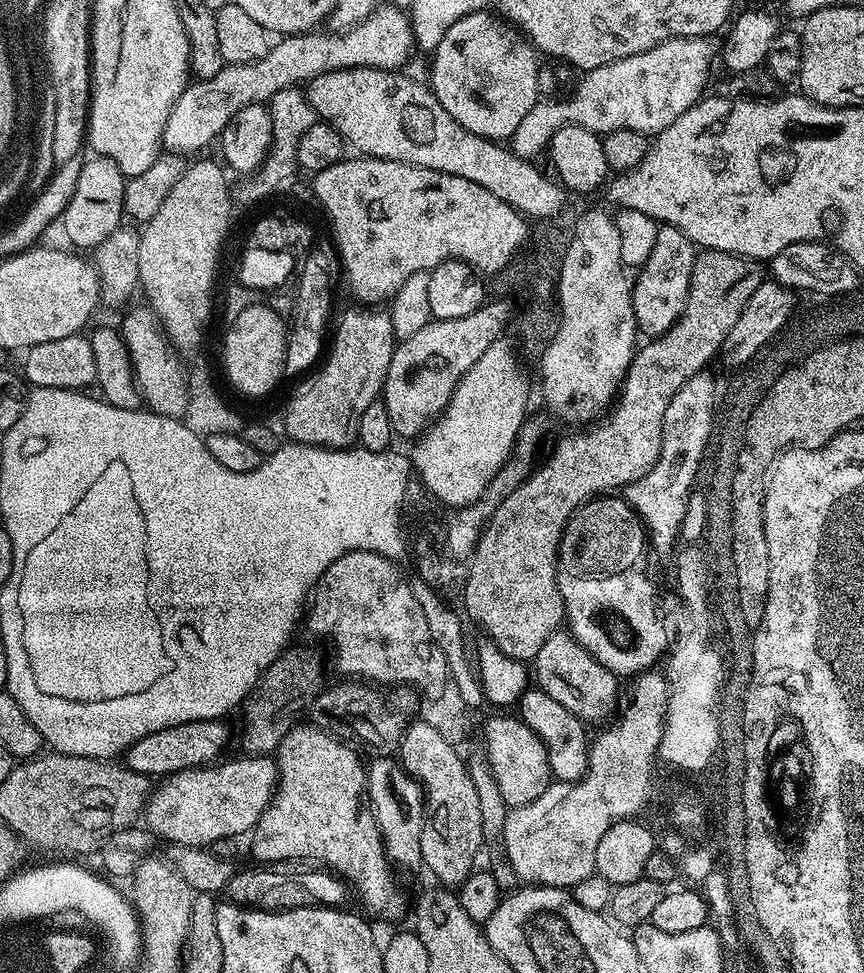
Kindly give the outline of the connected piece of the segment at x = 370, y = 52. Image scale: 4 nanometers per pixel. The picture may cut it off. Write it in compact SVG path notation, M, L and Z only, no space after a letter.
M392 2L381 3L364 21L343 34L335 30L320 31L324 30L285 35L269 47L261 60L249 64L227 63L214 78L189 83L167 119L163 147L174 154L196 152L213 143L238 110L250 104L267 103L278 90L305 83L324 72L337 72L339 68L400 70L414 52L409 13Z

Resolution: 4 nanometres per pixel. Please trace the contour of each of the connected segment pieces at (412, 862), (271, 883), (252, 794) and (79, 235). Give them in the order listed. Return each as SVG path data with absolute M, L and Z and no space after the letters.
M376 758L373 764L367 765L366 771L366 799L369 808L372 809L372 816L376 819L380 837L384 839L384 853L401 873L412 872L416 867L419 869L422 864L420 839L426 811L426 800L420 785L392 758Z
M252 866L248 870L235 871L225 888L225 895L231 903L243 907L260 908L264 911L284 911L286 909L312 907L341 907L350 896L350 889L343 880L331 871L322 868L282 872L266 870L264 866Z
M244 754L239 758L215 766L185 768L157 783L142 813L149 833L161 836L168 844L191 848L208 848L216 839L251 833L276 792L278 773L271 755Z
M104 156L85 159L82 172L77 180L77 186L74 189L73 197L70 198L69 204L66 206L62 215L62 219L67 227L67 233L70 234L70 242L72 243L73 249L84 250L80 248L88 248L88 250L95 250L103 240L110 238L112 232L115 232L117 228L121 227L122 221L125 219L125 183L126 178L122 174L120 167L114 161L108 160Z

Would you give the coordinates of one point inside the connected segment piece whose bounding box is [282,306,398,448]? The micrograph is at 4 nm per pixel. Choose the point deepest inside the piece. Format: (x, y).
(324, 410)

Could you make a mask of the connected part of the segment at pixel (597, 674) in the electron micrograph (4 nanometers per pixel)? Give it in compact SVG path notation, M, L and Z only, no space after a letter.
M557 630L538 650L534 661L534 680L539 689L544 691L562 706L572 711L583 722L604 720L616 704L616 683L618 677L597 660L577 642L568 630Z

